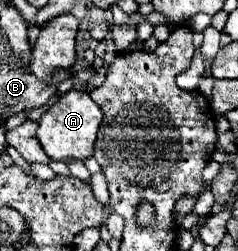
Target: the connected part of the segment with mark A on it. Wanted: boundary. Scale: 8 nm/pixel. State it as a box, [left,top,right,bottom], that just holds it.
[38,90,102,162]

